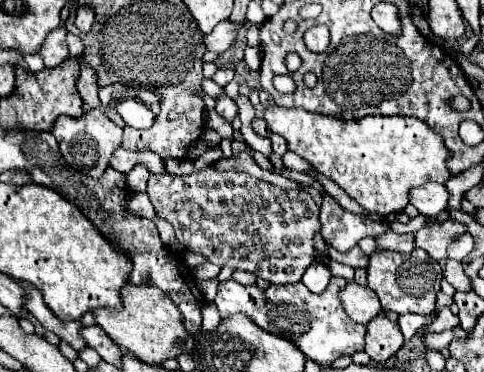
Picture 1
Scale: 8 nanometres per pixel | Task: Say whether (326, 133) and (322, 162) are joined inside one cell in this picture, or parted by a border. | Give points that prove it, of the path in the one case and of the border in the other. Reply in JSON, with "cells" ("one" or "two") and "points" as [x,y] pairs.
{"cells":"one","points":[[321,135],[324,148]]}

